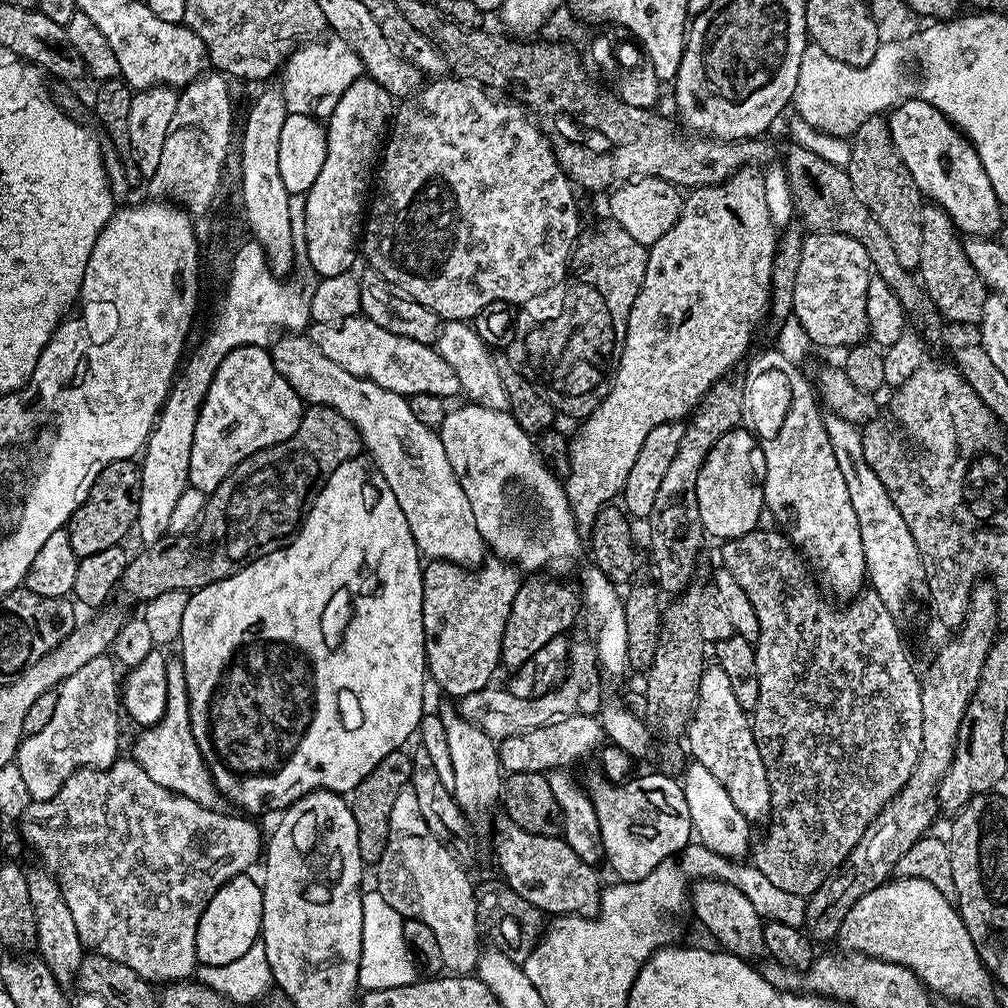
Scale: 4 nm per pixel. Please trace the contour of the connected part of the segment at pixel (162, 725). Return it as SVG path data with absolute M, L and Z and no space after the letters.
M179 658L168 660L166 670L168 693L166 694L166 710L162 718L152 727L145 727L136 740L134 759L137 764L166 790L179 796L190 798L207 808L216 808L218 793L216 781L210 770L204 764L202 754L198 750L198 742L194 742L190 730L190 706L188 705L188 691L184 681L184 664Z

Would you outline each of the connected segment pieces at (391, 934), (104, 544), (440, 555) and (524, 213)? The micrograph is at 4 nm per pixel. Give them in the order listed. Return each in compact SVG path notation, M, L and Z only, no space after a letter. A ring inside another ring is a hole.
M375 890L364 892L364 901L362 902L362 958L360 959L360 988L371 990L373 988L393 988L394 986L406 986L413 984L418 978L418 969L416 963L412 961L412 955L408 952L408 947L404 941L402 934L402 926L404 925L405 917L398 914L398 910L394 910L394 906L390 906L390 902L386 902L386 898L382 898L382 894Z
M135 459L115 460L107 464L98 474L94 486L90 486L88 496L74 510L66 525L70 546L74 546L77 558L99 554L101 550L110 550L115 544L123 545L124 535L135 529L138 518L138 498L142 498L142 474Z
M281 335L270 351L278 374L290 382L305 405L321 404L338 410L358 430L363 451L369 452L371 463L386 478L386 486L394 490L394 498L398 498L398 506L406 514L410 534L421 553L463 568L479 567L487 557L488 547L437 429L418 422L405 397L369 380L360 380L350 370L342 370L338 362L330 362L307 335Z
M444 76L425 83L403 99L393 113L390 133L385 141L376 172L378 184L376 186L375 183L362 226L360 252L363 259L365 256L372 263L369 264L371 271L376 272L387 284L393 284L410 298L422 302L422 306L436 313L444 322L471 321L480 313L482 306L490 306L490 302L506 302L513 306L524 303L527 305L535 295L551 293L562 284L564 276L570 269L572 248L582 231L580 208L576 205L577 189L562 170L548 137L540 131L540 127L523 104L518 104L511 98L496 98L496 101L492 101L491 98L493 99L479 85L467 80L458 80L453 76ZM430 234L432 234L432 252L424 252L424 250L430 250L430 244L424 244L426 240L430 240Z

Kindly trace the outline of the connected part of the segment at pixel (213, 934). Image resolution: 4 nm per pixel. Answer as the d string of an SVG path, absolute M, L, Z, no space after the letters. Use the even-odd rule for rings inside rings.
M244 878L231 880L216 892L216 899L204 907L204 913L198 922L196 935L196 958L200 964L226 966L234 958L242 958L250 946L257 944L262 926L263 887L252 880Z

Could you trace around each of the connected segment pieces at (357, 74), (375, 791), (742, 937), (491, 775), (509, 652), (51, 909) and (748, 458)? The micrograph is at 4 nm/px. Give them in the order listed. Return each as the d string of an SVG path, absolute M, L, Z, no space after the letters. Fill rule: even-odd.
M337 38L329 39L301 43L297 47L300 49L292 57L287 57L289 60L284 68L282 91L288 112L326 118L334 110L334 106L338 106L338 98L342 98L342 94L350 90L352 83L365 75L363 62L358 54L346 42Z
M407 751L391 752L358 782L358 786L350 793L350 803L354 814L354 823L358 825L358 854L364 860L365 865L374 866L382 858L382 853L386 851L386 842L390 838L390 810L394 810L394 801L404 788L409 787L412 779L412 758Z
M715 878L697 879L690 888L690 908L696 911L697 918L708 927L709 934L720 943L717 945L723 951L749 962L755 961L755 956L760 958L765 955L765 921L758 910L754 910L754 902L750 902L750 898L746 898L746 894L738 890L738 886Z
M444 704L438 709L442 726L446 730L446 746L450 749L450 766L454 766L452 795L466 817L480 816L497 807L502 796L502 765L497 741L476 724L469 724L455 707Z
M528 578L521 583L518 594L514 594L514 606L510 606L510 618L506 618L499 663L509 670L522 667L555 636L565 635L576 618L576 611L579 613L582 608L577 589L575 592L556 580L536 579L540 578Z
M43 866L28 868L28 889L34 906L34 914L38 922L36 931L36 948L39 959L54 974L61 986L75 985L80 963L84 961L86 949L78 938L78 926L74 926L74 914L70 914L70 906L66 906L66 898L62 898L62 890L51 872Z
M743 426L732 428L718 440L711 448L710 454L703 462L702 474L698 480L697 497L699 520L703 524L705 533L718 542L733 540L755 531L759 527L761 514L764 514L764 478L765 478L765 454L761 450L759 441L751 429Z

